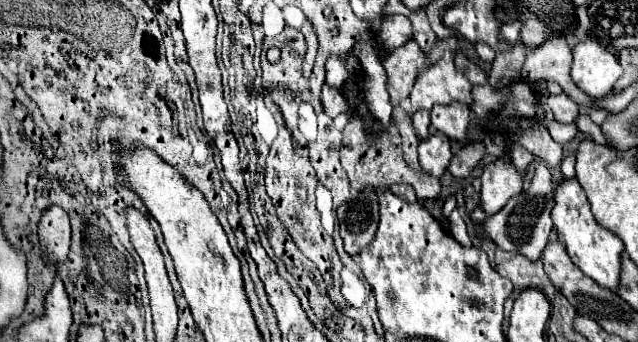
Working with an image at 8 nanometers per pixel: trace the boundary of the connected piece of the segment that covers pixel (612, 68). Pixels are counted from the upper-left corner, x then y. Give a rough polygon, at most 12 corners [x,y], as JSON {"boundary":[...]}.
{"boundary":[[594,39],[576,43],[572,81],[594,99],[622,75],[618,59]]}

